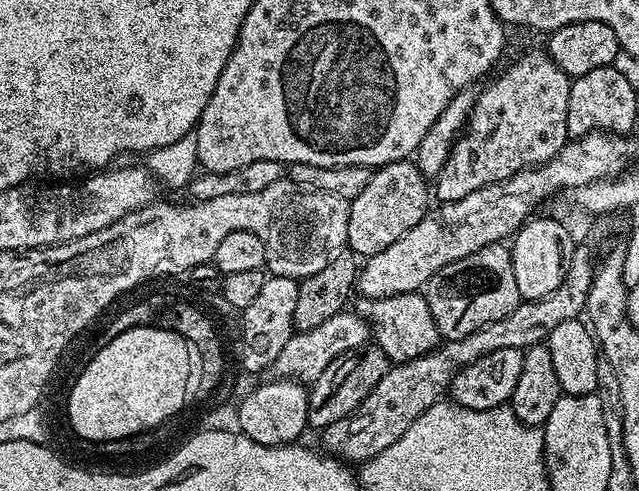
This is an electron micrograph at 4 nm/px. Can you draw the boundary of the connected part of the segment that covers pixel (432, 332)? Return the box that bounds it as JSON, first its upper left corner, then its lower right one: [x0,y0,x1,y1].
[354,292,441,362]

